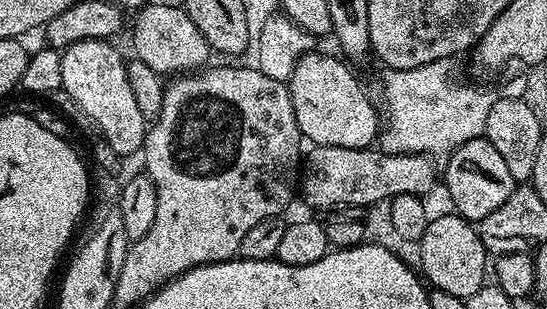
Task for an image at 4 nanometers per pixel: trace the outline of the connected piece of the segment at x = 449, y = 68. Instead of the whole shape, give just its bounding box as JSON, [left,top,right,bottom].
[381,59,496,161]

